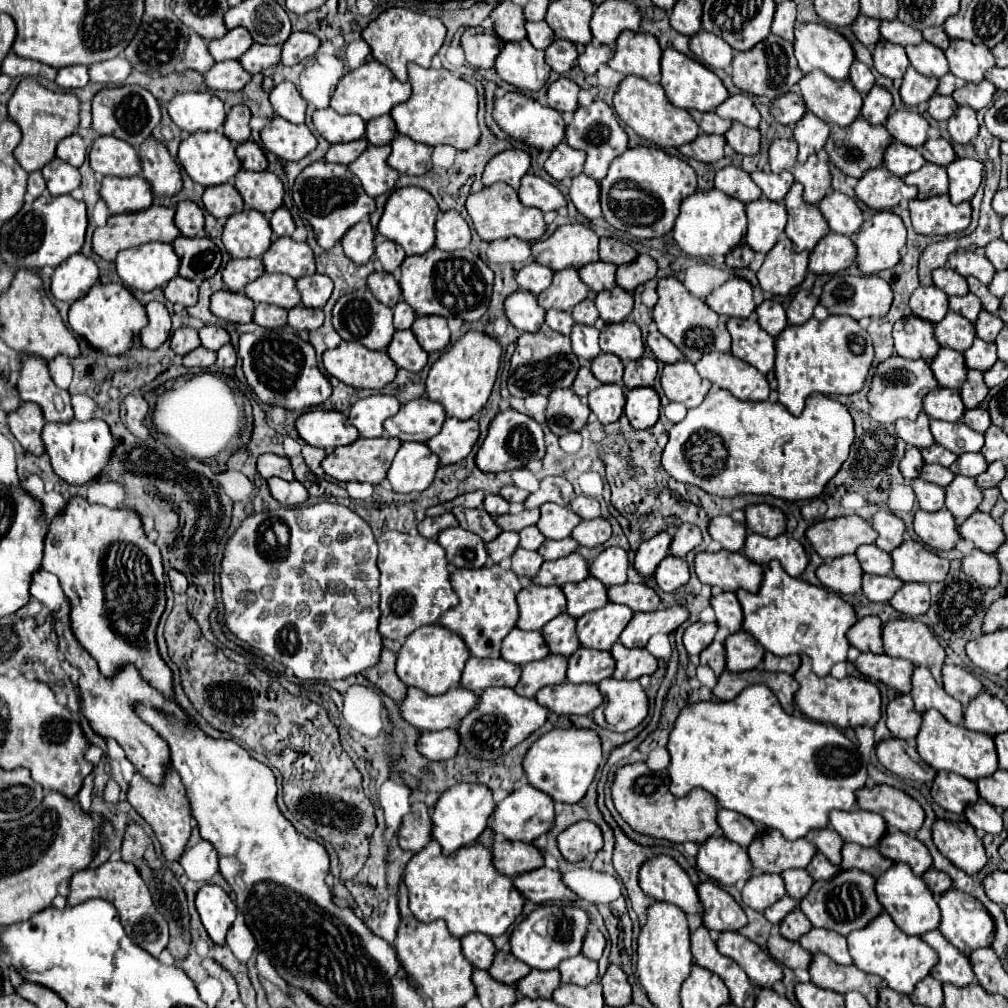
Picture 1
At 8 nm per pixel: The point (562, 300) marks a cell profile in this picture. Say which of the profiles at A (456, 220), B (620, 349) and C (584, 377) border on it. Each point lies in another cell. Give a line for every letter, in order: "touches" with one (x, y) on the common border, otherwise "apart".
A: apart
B: apart
C: apart

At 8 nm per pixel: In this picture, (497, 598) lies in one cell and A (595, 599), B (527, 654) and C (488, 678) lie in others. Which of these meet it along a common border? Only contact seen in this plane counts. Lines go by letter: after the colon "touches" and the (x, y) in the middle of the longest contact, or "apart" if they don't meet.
A: apart
B: touches (502, 640)
C: touches (484, 657)

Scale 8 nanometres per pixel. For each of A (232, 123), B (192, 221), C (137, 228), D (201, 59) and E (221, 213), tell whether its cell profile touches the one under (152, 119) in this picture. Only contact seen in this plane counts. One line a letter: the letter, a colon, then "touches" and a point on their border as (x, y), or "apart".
A: apart
B: apart
C: apart
D: apart
E: apart

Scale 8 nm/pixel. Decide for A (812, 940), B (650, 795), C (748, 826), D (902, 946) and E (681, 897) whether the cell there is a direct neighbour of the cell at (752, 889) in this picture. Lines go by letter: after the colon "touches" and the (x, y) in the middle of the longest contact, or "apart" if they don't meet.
A: apart
B: apart
C: apart
D: apart
E: apart

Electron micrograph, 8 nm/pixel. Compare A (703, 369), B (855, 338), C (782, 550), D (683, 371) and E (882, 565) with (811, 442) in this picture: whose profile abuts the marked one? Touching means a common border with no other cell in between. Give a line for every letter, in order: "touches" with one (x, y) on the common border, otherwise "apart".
A: touches (739, 398)
B: touches (789, 410)
C: apart
D: touches (702, 401)
E: apart

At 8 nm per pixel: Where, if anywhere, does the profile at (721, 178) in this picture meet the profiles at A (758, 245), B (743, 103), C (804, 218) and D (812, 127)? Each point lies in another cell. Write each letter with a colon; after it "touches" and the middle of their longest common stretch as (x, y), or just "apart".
A: touches (753, 200)
B: apart
C: apart
D: apart

